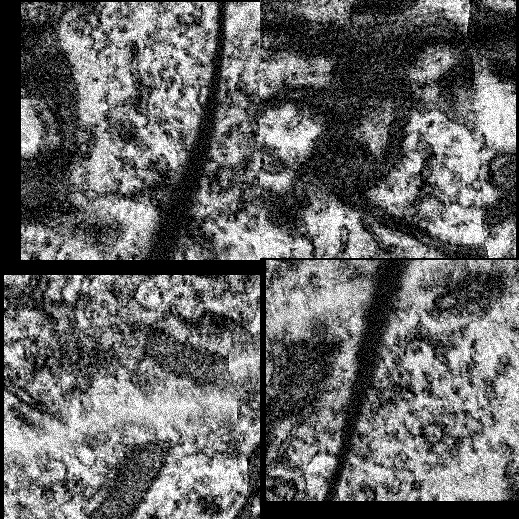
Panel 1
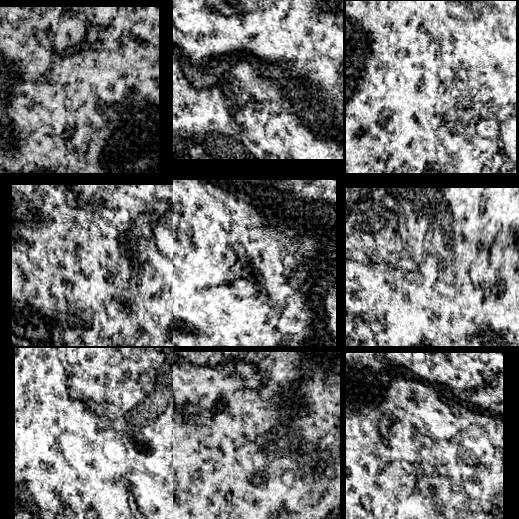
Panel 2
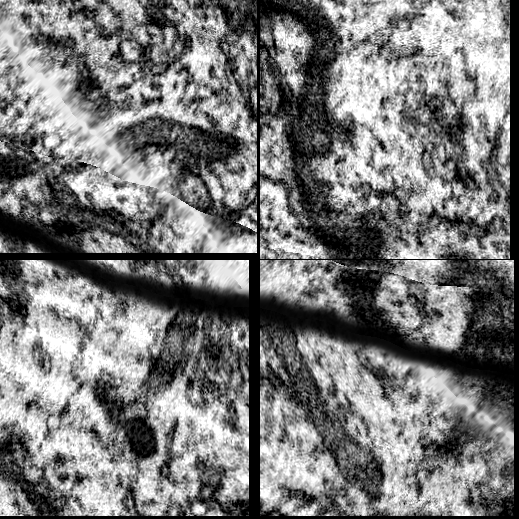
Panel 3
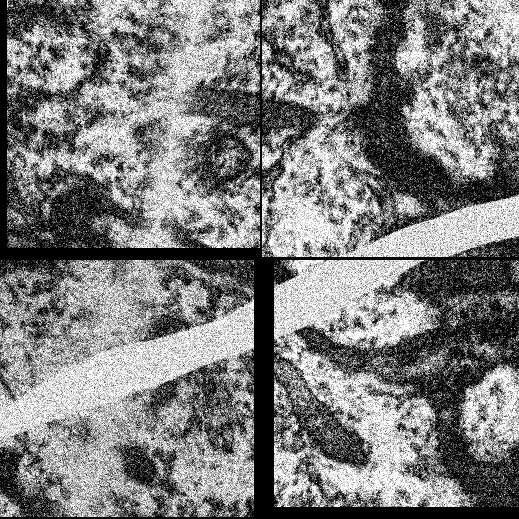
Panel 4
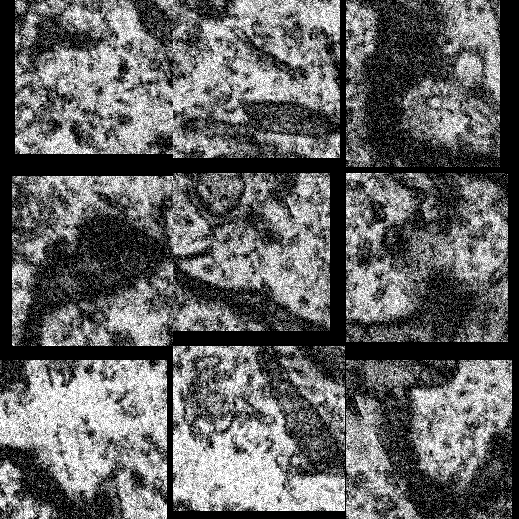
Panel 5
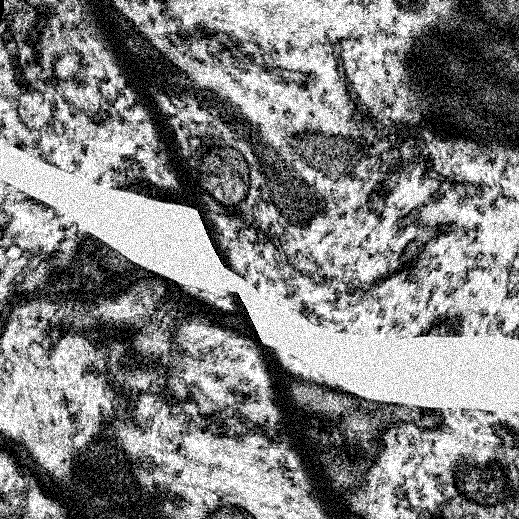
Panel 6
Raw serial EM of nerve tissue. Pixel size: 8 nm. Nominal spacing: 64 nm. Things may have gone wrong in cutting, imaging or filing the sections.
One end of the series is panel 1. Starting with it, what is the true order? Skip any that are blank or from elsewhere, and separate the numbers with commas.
1, 2, 3, 4, 5, 6

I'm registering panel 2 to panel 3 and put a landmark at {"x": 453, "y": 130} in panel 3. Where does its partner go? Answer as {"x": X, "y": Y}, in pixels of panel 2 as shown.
{"x": 492, "y": 124}

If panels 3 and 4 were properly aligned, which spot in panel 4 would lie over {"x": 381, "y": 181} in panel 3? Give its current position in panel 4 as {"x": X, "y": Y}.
{"x": 423, "y": 136}

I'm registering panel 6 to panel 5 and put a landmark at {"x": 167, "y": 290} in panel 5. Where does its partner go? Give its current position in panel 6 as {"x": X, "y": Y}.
{"x": 147, "y": 288}

